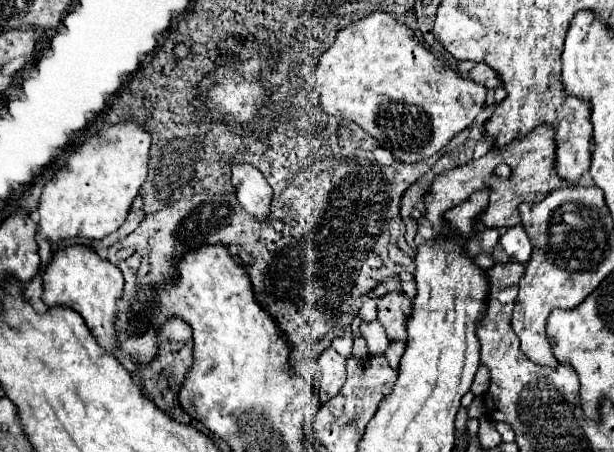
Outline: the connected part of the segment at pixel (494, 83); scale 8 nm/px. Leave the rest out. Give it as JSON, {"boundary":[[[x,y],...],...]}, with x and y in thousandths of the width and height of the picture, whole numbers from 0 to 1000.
{"boundary":[[[779,139],[770,153],[751,157],[754,170],[764,170],[779,186],[790,190],[795,197],[805,197],[818,190],[818,179],[809,168],[809,162],[790,139]]]}

